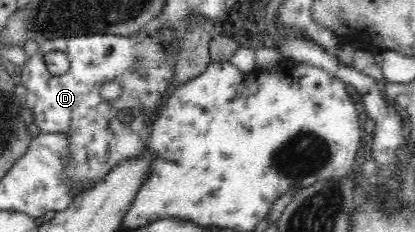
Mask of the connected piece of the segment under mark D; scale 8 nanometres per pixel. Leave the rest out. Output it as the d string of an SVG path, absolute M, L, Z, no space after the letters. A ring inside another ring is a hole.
M142 30L142 33L128 37L110 34L94 34L78 37L58 38L55 40L44 41L42 45L40 45L39 50L33 56L29 58L27 57L26 63L23 65L23 70L21 71L21 85L24 85L24 87L27 89L26 104L28 104L29 108L32 110L35 126L38 127L41 133L64 133L72 136L72 139L70 139L70 154L72 155L70 155L70 163L68 163L68 167L66 168L65 176L68 179L72 179L74 184L84 186L84 190L88 190L94 185L97 185L100 177L104 177L104 175L108 174L110 169L113 169L120 161L126 160L127 158L136 158L139 154L142 154L147 149L147 140L151 137L151 127L147 125L145 120L147 119L148 111L150 111L152 107L156 107L156 105L158 105L158 101L160 101L162 93L166 91L168 81L170 81L170 79L172 79L172 75L174 75L174 61L178 56L176 55L176 50L174 50L174 46L172 46L172 44L164 46L164 41L170 41L170 37L172 37L172 32L170 32L170 30L156 30L152 37L150 37L150 31ZM48 51L63 51L66 53L66 55L68 55L70 58L70 69L66 73L56 77L48 73L48 69L46 69L46 62L44 62L44 57ZM111 81L116 81L118 84L120 84L120 95L118 95L118 97L112 101L106 101L100 95L100 88L102 87L102 84ZM125 107L132 110L131 113L133 117L130 123L122 123L117 119L118 111L120 111L120 109L125 109Z

